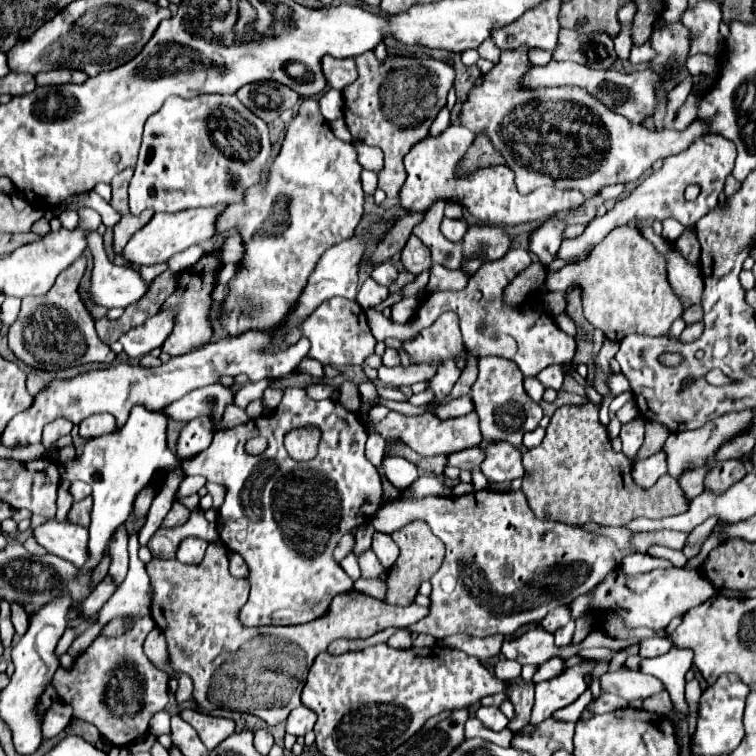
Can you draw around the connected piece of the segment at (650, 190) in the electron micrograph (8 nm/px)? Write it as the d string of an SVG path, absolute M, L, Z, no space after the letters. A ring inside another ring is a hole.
M707 134L707 136L699 138L687 150L665 158L663 166L659 170L655 170L649 178L645 178L629 196L621 198L605 216L593 218L593 222L589 222L589 226L585 228L585 232L581 236L563 240L563 244L557 252L557 258L573 260L577 256L585 256L587 250L597 246L611 230L615 230L617 226L633 224L635 220L641 222L641 220L651 218L651 220L661 220L663 222L667 218L673 218L673 220L681 222L683 226L693 226L693 222L697 222L699 218L709 214L709 210L717 208L717 204L719 204L717 198L723 192L725 178L733 170L735 156L737 156L737 148L725 136ZM689 184L699 184L701 186L701 194L695 202L689 202L683 196L683 192Z

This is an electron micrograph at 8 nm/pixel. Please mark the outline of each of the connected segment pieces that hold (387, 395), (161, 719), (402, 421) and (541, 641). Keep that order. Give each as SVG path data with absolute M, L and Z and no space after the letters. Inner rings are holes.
M377 388L379 396L387 400L406 402L408 398L398 388Z
M165 710L157 712L153 718L151 718L151 724L149 724L149 732L153 732L155 736L161 736L161 734L169 734L169 714Z
M389 412L379 424L369 426L371 432L381 434L385 440L403 440L407 446L411 446L415 452L423 456L435 456L435 454L451 454L465 448L473 448L481 442L481 430L477 422L477 414L467 414L451 420L439 420L433 414L419 414L419 416L405 416L399 412Z
M539 626L529 628L519 638L511 638L503 642L503 656L509 660L519 660L521 664L543 664L553 656L571 658L579 652L579 646L563 646L557 648L553 642L553 634L541 630Z

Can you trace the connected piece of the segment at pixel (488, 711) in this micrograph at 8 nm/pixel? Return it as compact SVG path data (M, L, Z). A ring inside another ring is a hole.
M481 706L477 712L475 712L475 716L487 726L487 728L491 728L491 730L495 730L495 732L499 732L499 730L503 730L507 724L509 724L509 720L507 720L507 716L499 710L499 708L495 708L495 706Z

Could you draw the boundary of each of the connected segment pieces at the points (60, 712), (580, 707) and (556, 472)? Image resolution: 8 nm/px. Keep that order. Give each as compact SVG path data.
M55 702L45 712L43 738L53 738L55 734L59 734L71 722L71 716L73 716L73 710L69 710L69 706L65 706L65 702Z
M586 690L575 702L556 711L552 715L552 718L556 720L576 722L580 719L582 712L592 700L593 695L591 690Z
M585 402L579 406L567 404L555 410L547 426L545 438L537 448L523 452L523 486L527 502L537 518L557 520L563 524L627 524L633 518L665 518L687 510L685 496L675 478L667 474L651 488L641 488L633 480L635 462L653 456L665 444L669 430L659 422L647 422L647 434L637 456L629 458L623 452L615 454L607 426L599 420L599 404Z

